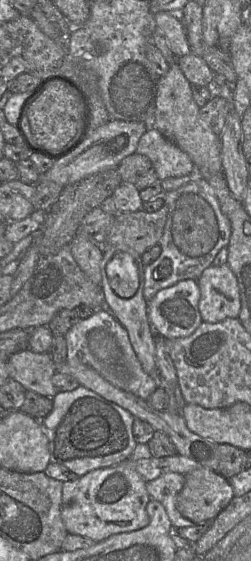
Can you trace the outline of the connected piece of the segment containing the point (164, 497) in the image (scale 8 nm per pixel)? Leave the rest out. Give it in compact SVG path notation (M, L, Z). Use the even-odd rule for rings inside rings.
M174 472L164 473L155 480L146 483L150 499L156 500L164 506L174 530L195 525L183 517L177 509L177 495L184 484L185 476Z

